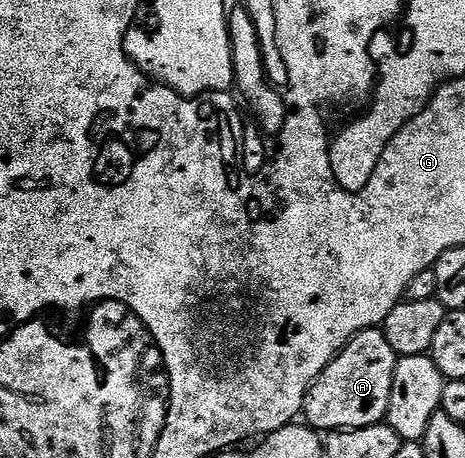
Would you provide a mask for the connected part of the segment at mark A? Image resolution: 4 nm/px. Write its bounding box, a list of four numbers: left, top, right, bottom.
[304,328,398,431]

